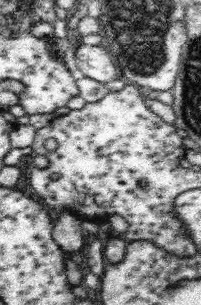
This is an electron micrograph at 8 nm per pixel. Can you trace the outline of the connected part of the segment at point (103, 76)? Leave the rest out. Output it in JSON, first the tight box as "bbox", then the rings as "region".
{"bbox":[75,44,121,84],"region":[[[79,44],[75,49],[75,60],[80,74],[103,84],[121,78],[115,59],[103,47]]]}

